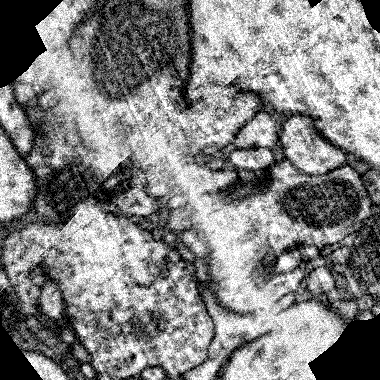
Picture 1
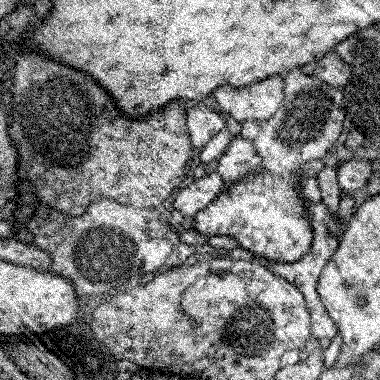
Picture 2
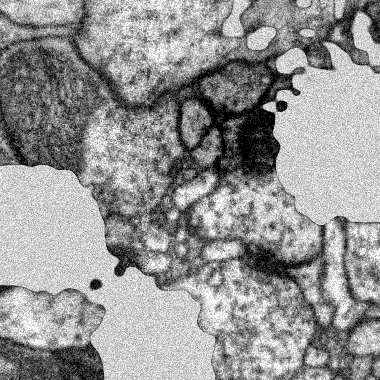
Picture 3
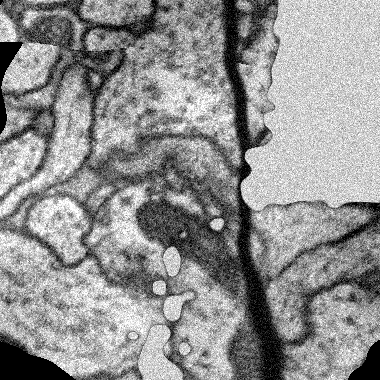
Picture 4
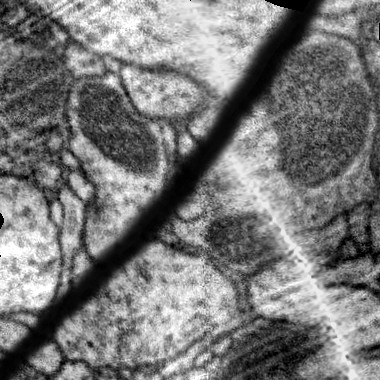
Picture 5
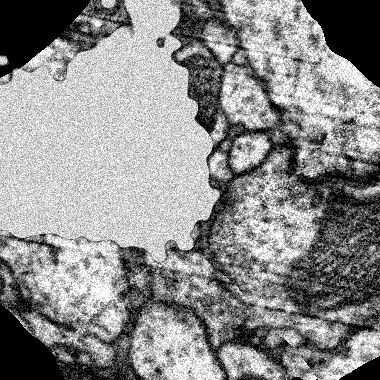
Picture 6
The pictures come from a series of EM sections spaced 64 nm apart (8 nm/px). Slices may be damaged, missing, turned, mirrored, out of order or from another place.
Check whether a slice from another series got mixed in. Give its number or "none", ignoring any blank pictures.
4

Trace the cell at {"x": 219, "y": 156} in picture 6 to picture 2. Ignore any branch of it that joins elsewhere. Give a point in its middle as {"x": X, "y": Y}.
{"x": 219, "y": 144}

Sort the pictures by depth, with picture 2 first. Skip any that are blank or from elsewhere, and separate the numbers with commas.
2, 1, 5, 3, 6

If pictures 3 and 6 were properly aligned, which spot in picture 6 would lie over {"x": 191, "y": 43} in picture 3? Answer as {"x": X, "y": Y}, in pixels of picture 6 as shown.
{"x": 308, "y": 102}

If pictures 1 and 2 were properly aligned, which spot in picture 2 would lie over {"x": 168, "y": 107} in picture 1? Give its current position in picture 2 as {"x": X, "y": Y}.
{"x": 126, "y": 130}

